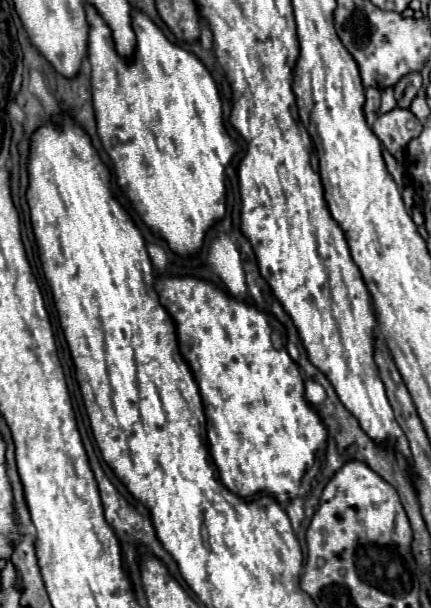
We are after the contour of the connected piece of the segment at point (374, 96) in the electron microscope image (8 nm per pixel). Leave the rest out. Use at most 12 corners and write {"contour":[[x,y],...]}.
{"contour":[[366,89],[364,113],[374,117],[380,107],[380,91]]}

